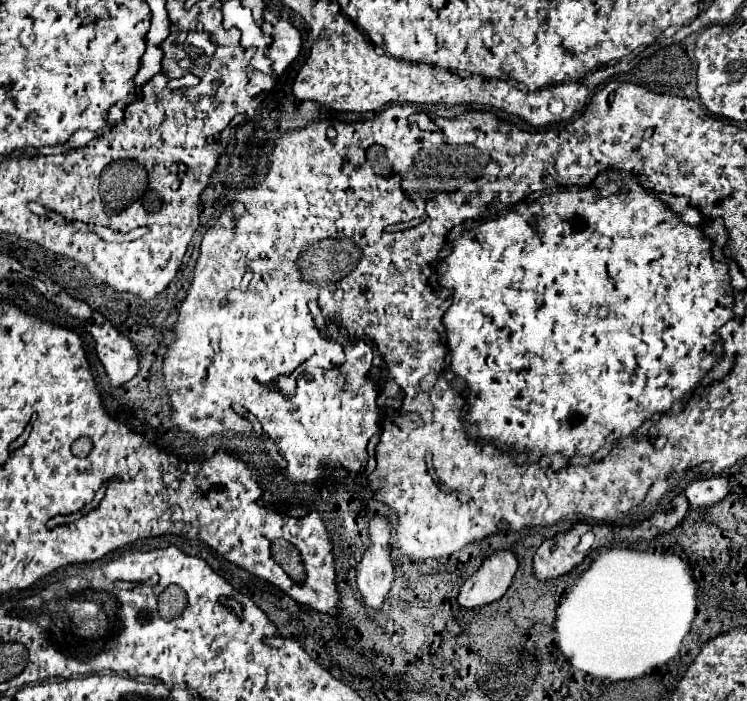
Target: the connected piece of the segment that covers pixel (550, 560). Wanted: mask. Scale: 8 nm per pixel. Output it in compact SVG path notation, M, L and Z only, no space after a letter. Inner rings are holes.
M574 524L564 534L556 534L554 538L548 538L542 542L534 556L534 574L538 580L550 580L556 576L566 574L576 564L580 564L588 552L578 552L576 546L580 542L580 536L590 530L586 524Z

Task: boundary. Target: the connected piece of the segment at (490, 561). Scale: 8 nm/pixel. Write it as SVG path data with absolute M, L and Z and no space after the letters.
M500 550L490 554L482 562L478 572L464 582L458 596L460 608L474 608L496 602L500 596L506 594L516 570L518 558L514 552Z

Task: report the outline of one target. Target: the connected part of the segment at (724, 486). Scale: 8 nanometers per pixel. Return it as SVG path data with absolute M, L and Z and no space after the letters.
M712 476L706 480L694 480L684 490L692 508L708 508L716 502L724 500L728 494L728 478L726 476Z

